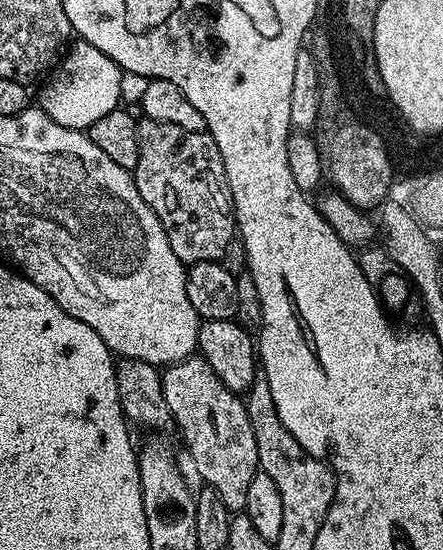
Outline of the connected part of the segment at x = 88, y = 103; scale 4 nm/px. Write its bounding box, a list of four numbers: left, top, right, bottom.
[39,41,122,131]

